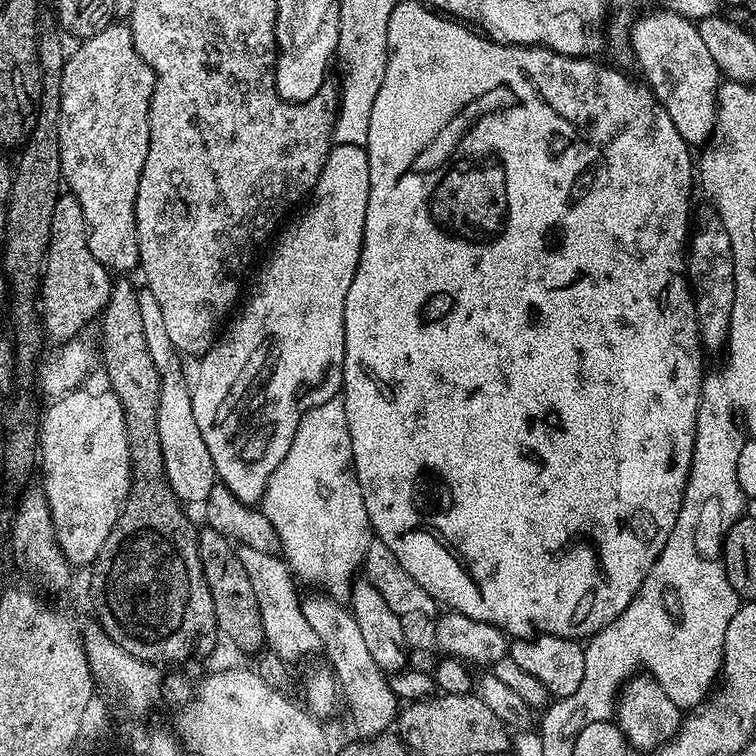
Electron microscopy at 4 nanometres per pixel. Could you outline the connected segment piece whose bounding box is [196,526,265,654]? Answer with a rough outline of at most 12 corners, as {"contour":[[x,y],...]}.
{"contour":[[196,533],[219,635],[265,647],[258,600],[233,541]]}

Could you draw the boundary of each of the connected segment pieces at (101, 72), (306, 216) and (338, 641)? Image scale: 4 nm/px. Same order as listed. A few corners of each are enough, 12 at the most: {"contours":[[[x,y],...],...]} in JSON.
{"contours":[[[127,23],[61,72],[63,183],[90,254],[140,262],[156,75]],[[333,146],[248,305],[199,357],[217,481],[263,501],[341,395],[365,149]],[[301,601],[359,739],[383,735],[400,701],[351,613]]]}

